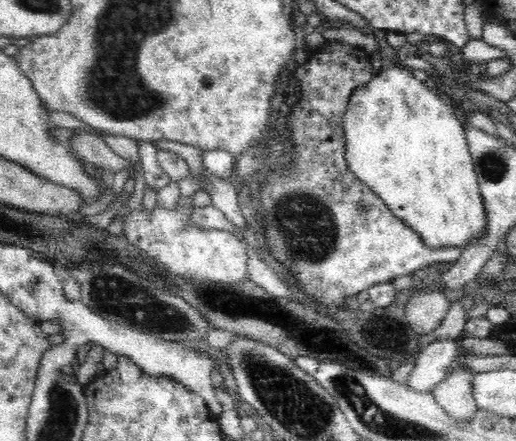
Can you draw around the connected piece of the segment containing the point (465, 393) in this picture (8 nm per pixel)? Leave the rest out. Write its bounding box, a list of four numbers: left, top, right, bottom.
[433,366,478,420]

